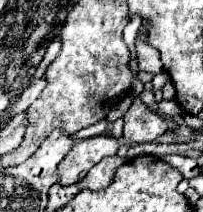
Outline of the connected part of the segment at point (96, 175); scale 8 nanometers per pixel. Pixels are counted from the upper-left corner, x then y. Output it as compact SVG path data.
M117 155L105 157L101 163L97 163L97 165L79 181L79 185L81 185L81 187L89 187L89 189L93 189L93 191L107 187L107 185L111 183L111 177L113 177L115 169L121 167L125 161L127 161L125 157L117 157Z

